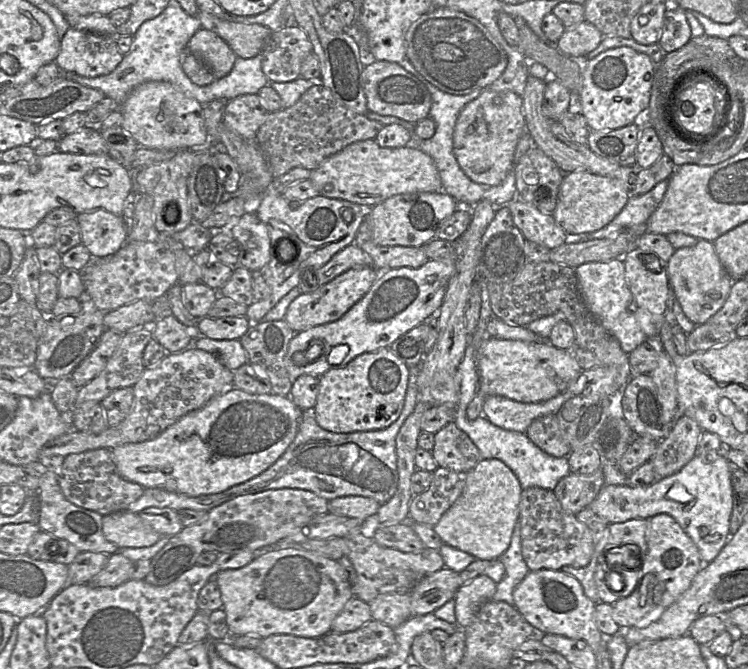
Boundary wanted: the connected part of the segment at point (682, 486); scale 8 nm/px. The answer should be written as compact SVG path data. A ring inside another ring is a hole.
M721 443L719 450L696 454L679 471L648 486L603 485L588 507L607 524L669 514L695 543L702 562L710 563L731 536L731 464L722 454Z

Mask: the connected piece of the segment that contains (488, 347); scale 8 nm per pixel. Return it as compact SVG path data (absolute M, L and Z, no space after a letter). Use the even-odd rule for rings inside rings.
M487 337L478 348L478 390L466 409L466 416L469 420L478 418L489 396L532 403L549 400L565 392L582 370L569 350L557 348L548 340L525 342Z

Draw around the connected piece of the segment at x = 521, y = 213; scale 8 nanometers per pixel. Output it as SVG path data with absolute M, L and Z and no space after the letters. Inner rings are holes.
M514 199L508 205L514 224L526 240L550 250L566 242L567 233L552 214L542 213L533 205L520 199Z

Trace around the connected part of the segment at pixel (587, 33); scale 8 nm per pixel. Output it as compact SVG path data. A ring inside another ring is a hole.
M583 21L564 31L556 48L572 58L584 58L597 48L604 35L590 22Z

